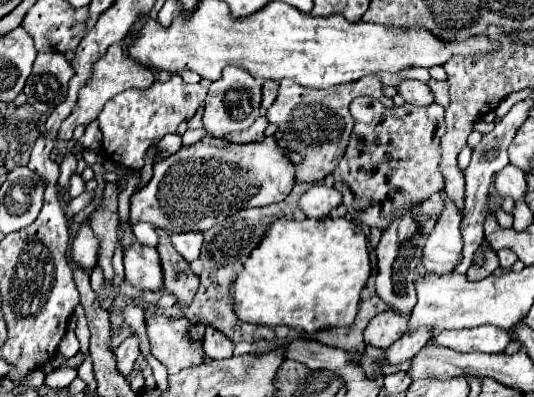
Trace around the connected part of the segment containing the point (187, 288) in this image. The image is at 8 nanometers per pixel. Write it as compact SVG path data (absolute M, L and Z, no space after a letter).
M157 228L157 232L159 232L157 252L159 252L161 264L163 264L165 292L173 294L175 308L183 310L193 302L193 296L199 288L199 278L191 272L185 258L181 258L181 254L177 254L177 250L173 250L173 246L169 242L169 234L161 228Z

